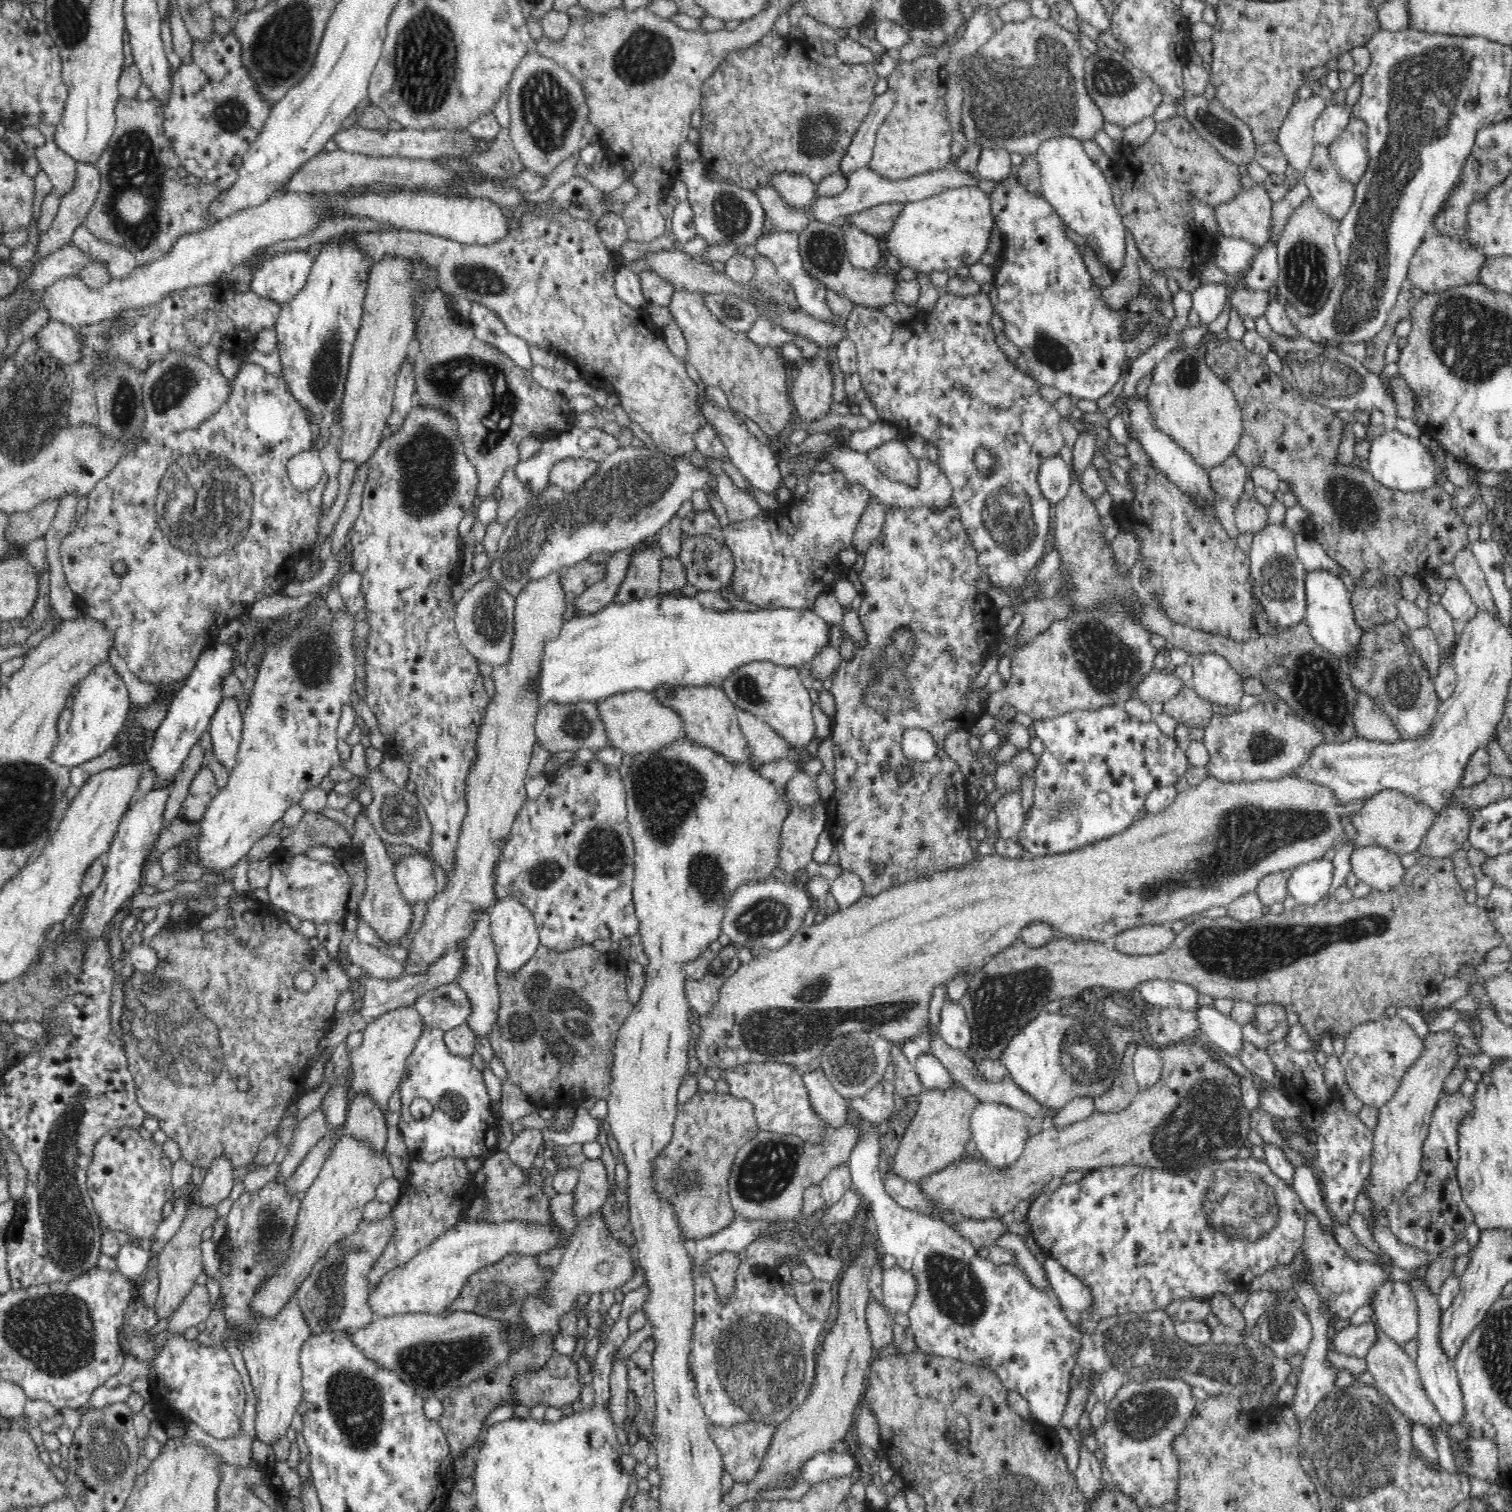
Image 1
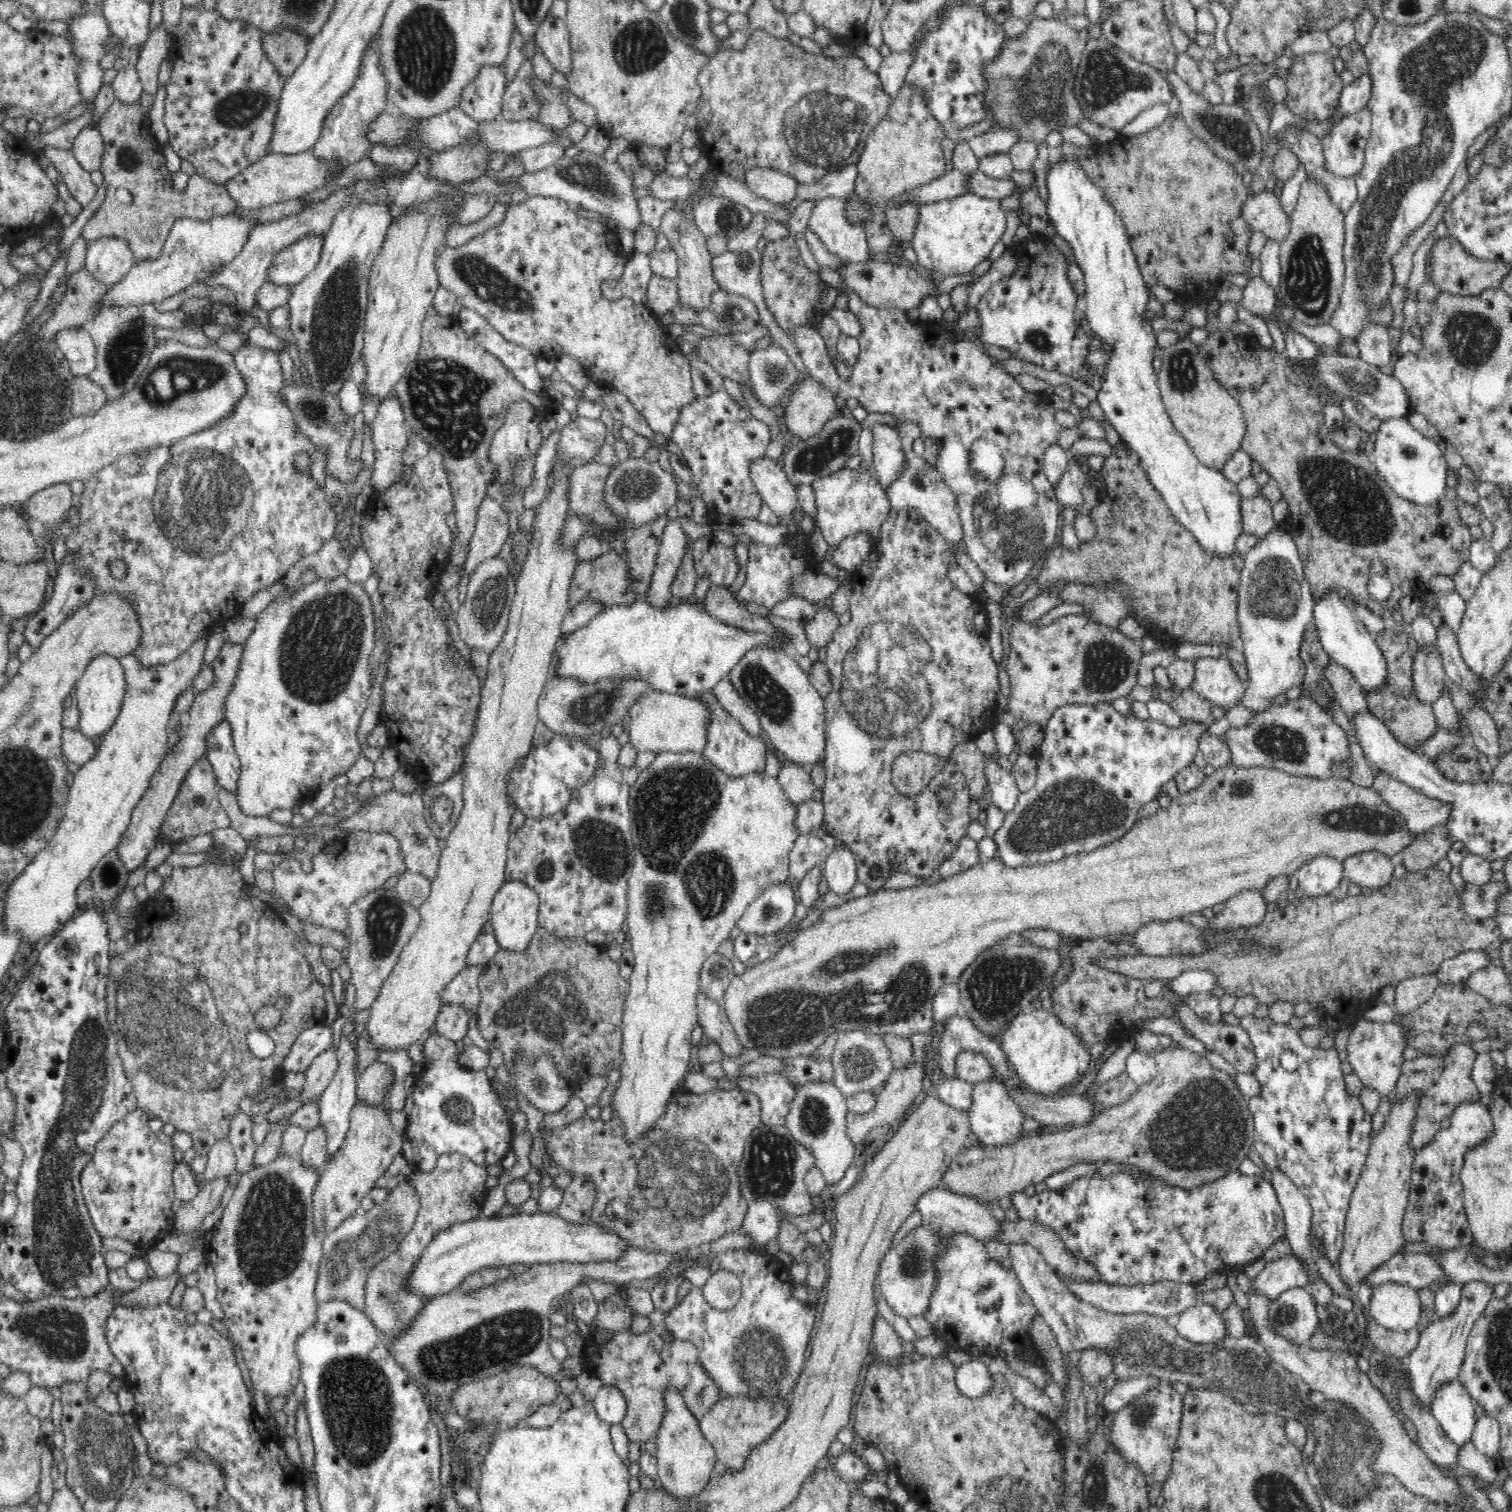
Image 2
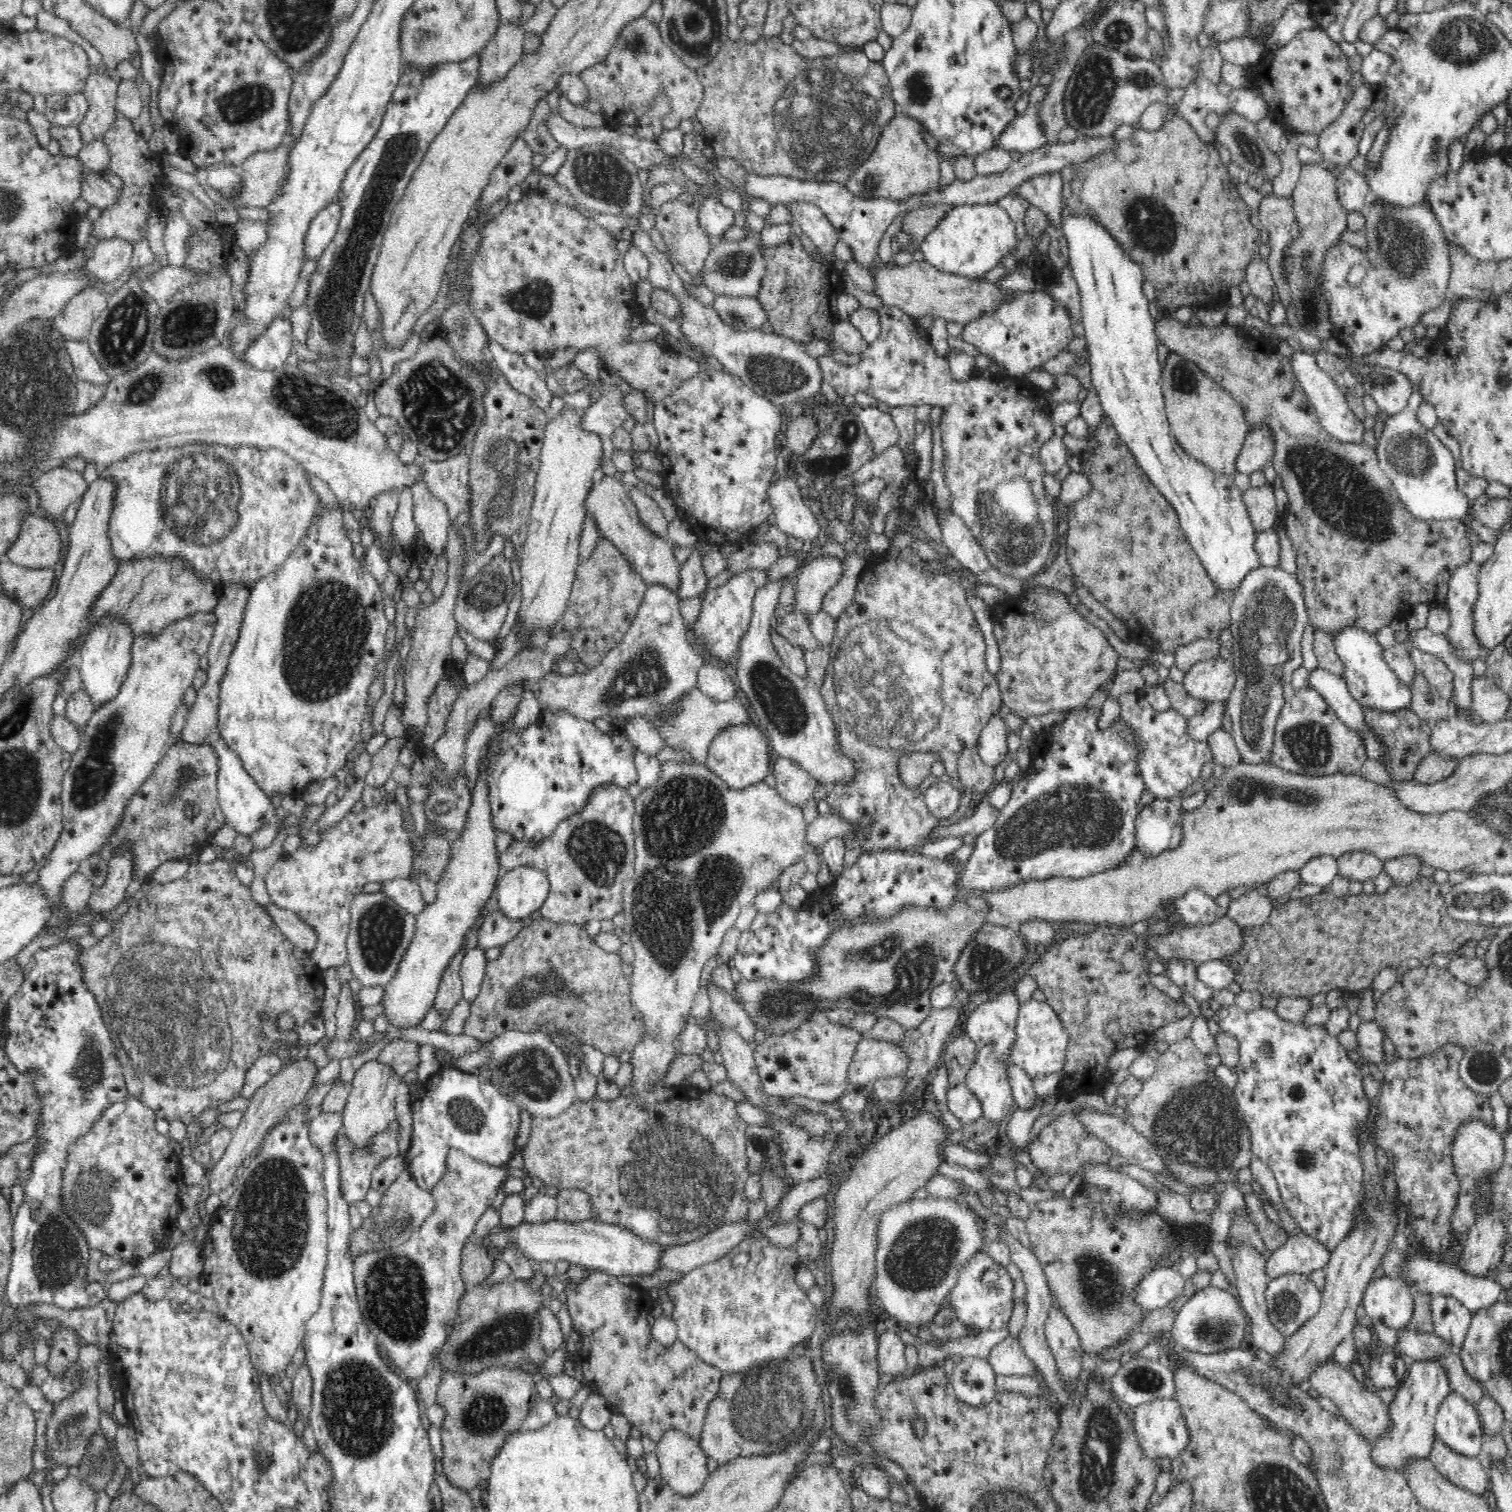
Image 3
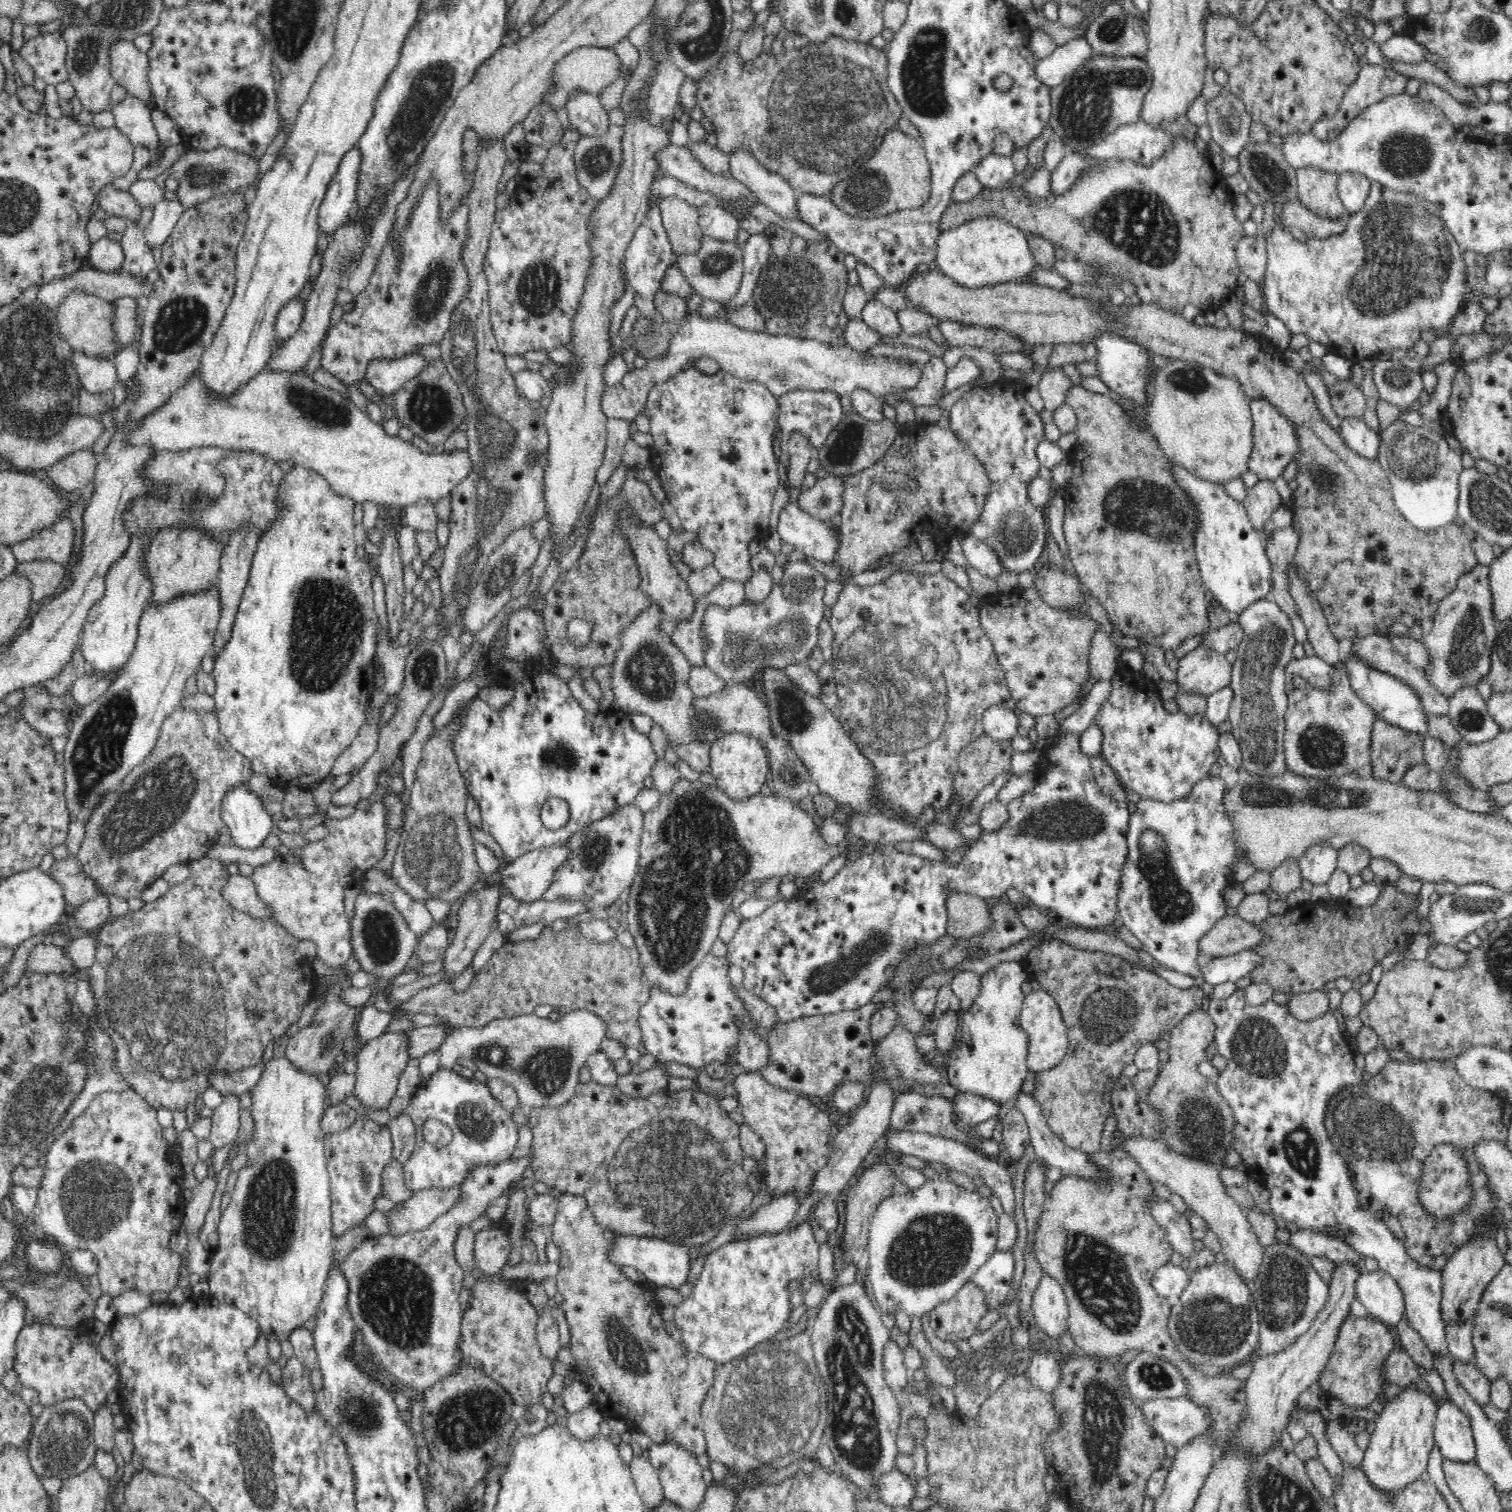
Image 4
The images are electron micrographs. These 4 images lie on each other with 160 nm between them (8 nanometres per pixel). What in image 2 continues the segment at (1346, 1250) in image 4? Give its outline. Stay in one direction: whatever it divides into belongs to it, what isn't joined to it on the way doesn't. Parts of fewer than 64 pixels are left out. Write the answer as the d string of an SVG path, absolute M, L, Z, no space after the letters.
M1292 1253L1286 1258L1265 1265L1251 1284L1254 1293L1268 1297L1270 1302L1288 1289L1304 1288L1306 1285L1304 1267Z

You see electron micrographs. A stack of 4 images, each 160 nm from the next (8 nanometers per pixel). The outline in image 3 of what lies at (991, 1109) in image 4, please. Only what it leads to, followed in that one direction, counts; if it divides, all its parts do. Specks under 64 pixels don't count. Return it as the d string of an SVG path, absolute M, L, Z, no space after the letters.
M964 1083L948 1087L946 1102L950 1112L962 1123L978 1120L982 1116L980 1100Z

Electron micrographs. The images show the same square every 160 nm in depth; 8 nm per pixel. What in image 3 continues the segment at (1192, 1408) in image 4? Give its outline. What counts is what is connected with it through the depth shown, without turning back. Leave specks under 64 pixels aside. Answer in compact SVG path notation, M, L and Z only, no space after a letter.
M1173 1398L1156 1399L1132 1408L1132 1427L1144 1454L1152 1460L1175 1459L1187 1447L1189 1431L1179 1402Z

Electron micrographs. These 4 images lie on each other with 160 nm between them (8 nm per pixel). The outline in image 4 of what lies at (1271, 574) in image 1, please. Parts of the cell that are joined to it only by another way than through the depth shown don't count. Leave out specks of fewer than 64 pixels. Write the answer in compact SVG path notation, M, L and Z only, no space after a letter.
M1269 595L1252 602L1242 613L1233 615L1239 628L1242 630L1242 640L1236 650L1236 660L1232 663L1230 689L1232 702L1228 714L1231 724L1231 733L1239 742L1243 755L1242 766L1252 773L1262 773L1265 776L1282 774L1287 770L1284 751L1284 712L1287 708L1286 684L1289 678L1285 672L1287 664L1292 660L1292 650L1298 643L1294 634L1294 627L1288 614Z

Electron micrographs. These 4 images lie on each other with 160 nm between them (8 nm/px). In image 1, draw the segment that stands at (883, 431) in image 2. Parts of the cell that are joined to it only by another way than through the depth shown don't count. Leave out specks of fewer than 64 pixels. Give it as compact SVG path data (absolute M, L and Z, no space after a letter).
M899 439L869 450L867 457L876 469L892 481L916 488L920 482L919 461Z

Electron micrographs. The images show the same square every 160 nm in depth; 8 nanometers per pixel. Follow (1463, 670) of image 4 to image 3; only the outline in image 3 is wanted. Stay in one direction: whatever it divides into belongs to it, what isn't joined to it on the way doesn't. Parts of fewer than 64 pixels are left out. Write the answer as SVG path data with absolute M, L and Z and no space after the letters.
M1469 561L1460 565L1452 572L1449 578L1448 592L1445 602L1450 607L1450 630L1447 632L1447 640L1452 648L1454 644L1460 648L1459 656L1463 661L1472 658L1484 659L1488 651L1479 646L1474 634L1475 622L1473 622L1473 607L1478 598L1478 576L1480 565Z

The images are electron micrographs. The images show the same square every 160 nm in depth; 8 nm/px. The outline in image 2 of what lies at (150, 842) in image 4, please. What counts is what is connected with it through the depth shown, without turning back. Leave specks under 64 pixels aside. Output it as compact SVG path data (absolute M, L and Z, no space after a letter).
M203 756L191 766L191 769L181 782L176 798L159 826L158 836L166 838L171 844L172 842L184 842L184 840L197 835L216 830L216 828L230 827L231 820L227 815L226 809L220 804L218 794L217 776L211 763L206 756Z

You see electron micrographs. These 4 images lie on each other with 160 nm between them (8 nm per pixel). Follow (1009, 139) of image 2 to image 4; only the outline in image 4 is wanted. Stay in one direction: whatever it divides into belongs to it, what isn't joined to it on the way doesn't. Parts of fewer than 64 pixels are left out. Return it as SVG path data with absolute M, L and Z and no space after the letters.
M1085 39L1068 42L1066 46L1056 47L1048 58L1036 64L1036 77L1050 89L1051 94L1052 90L1094 54L1092 46Z

